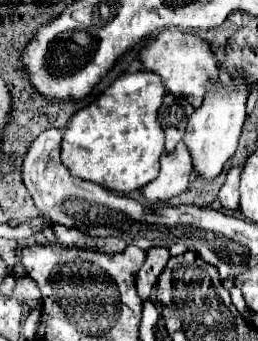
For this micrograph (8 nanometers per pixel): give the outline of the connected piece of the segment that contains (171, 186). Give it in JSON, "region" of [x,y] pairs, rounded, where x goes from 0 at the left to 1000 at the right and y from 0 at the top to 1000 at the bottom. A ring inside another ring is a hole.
{"region":[[[694,416],[678,446],[624,457],[616,516],[593,534],[578,534],[547,563],[562,587],[585,598],[655,592],[733,545],[740,510],[748,510],[748,487],[733,446],[717,440],[717,422]]]}

